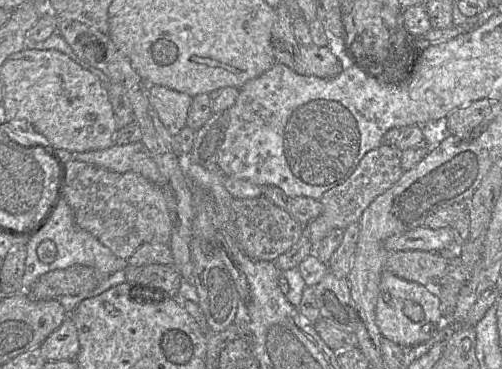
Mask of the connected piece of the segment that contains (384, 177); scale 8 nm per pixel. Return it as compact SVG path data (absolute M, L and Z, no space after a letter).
M385 144L368 151L348 179L322 195L319 199L322 203L321 214L304 226L306 235L312 245L312 252L318 248L322 239L332 230L345 230L349 225L360 222L361 216L368 205L399 180L403 174L401 152L394 145Z

